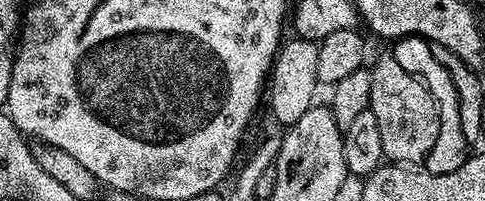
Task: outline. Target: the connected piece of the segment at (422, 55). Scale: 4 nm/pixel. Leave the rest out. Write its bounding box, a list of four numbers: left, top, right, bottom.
[390,35,469,175]

